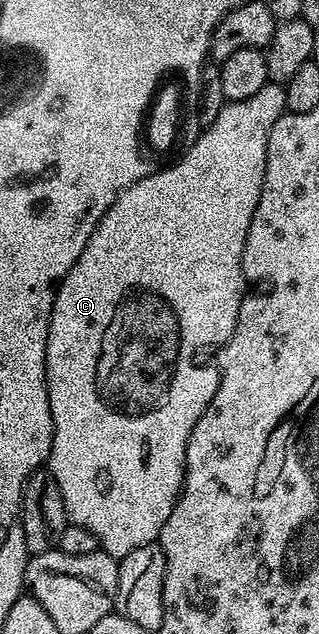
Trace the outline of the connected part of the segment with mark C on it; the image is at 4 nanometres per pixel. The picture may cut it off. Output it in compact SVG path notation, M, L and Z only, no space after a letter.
M272 82L265 84L263 90L259 90L259 94L251 98L230 100L224 104L215 122L208 124L197 139L190 143L184 156L160 172L139 178L139 182L127 186L127 190L117 195L107 214L95 226L91 238L87 238L83 254L79 254L75 266L71 266L71 270L62 278L53 293L45 359L45 385L53 415L53 445L49 451L47 471L55 478L55 482L59 482L59 494L63 494L63 506L69 515L69 523L91 530L100 551L118 562L131 554L131 550L139 550L139 546L152 544L160 537L163 522L171 518L171 510L181 494L181 485L185 482L185 451L191 438L191 430L195 430L195 422L199 422L203 410L207 410L211 398L215 398L215 390L221 377L220 371L208 372L207 369L200 368L193 359L197 352L211 347L212 344L226 344L235 330L241 298L247 288L241 265L243 246L247 242L247 230L251 226L251 218L255 214L255 206L259 202L263 186L267 138L271 134L271 126L275 126L275 122L279 122L279 118L286 111L285 89Z

